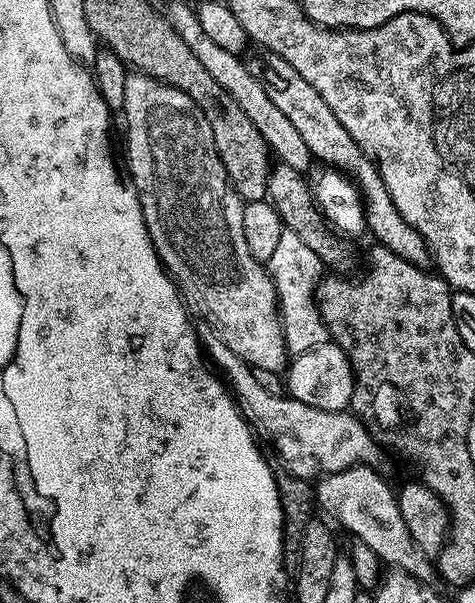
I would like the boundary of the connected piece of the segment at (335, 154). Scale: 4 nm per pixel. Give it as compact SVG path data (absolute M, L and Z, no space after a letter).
M264 51L262 57L264 60L251 58L247 60L250 73L255 75L266 89L266 97L270 97L270 101L274 101L274 105L294 124L294 129L302 133L302 141L306 141L309 152L320 159L326 159L330 162L327 164L354 177L364 201L366 227L370 235L372 231L373 237L376 238L375 242L398 252L399 255L404 255L412 263L427 264L430 256L426 241L400 216L382 181L380 168L365 155L362 148L354 141L354 137L350 137L350 133L342 129L342 121L334 117L334 109L330 109L330 105L324 100L324 93L314 89L314 85L307 83L296 72L294 65L282 61L282 57L278 57L273 51Z

